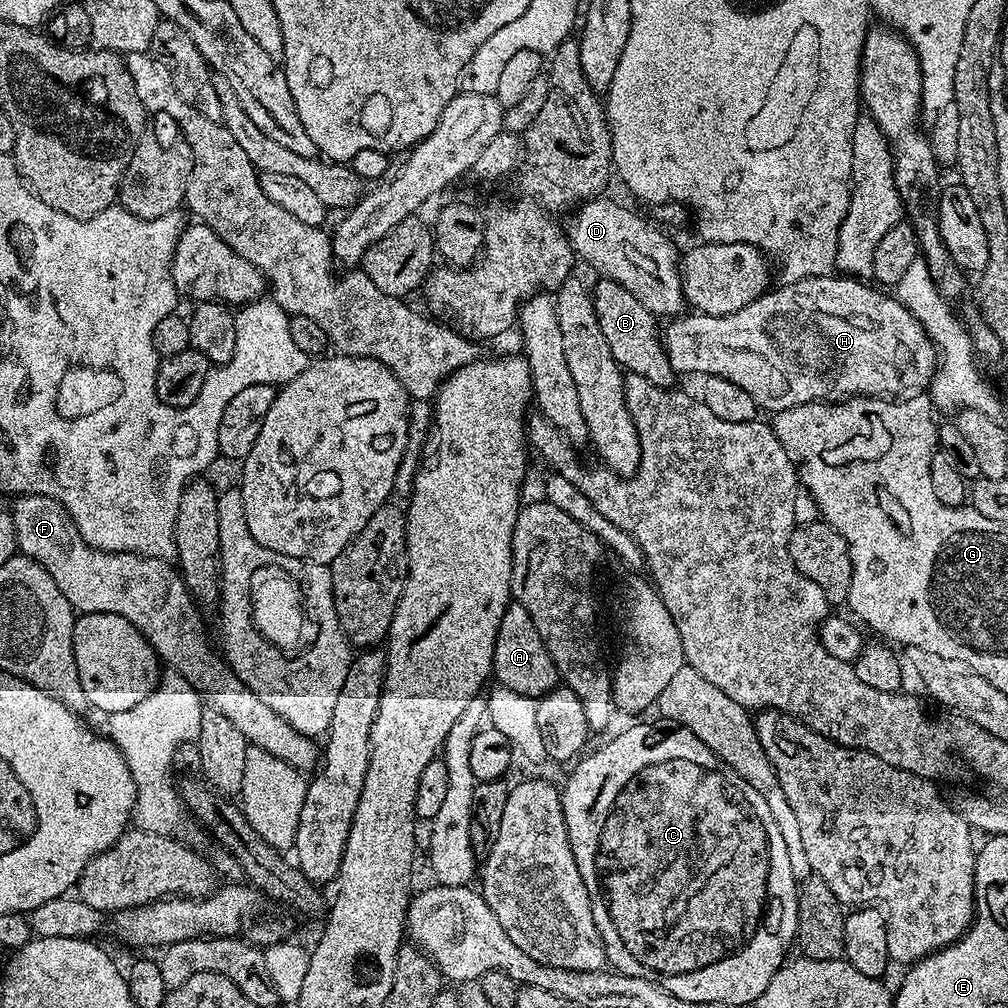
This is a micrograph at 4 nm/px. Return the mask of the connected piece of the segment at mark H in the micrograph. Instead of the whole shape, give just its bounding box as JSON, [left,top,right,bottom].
[662,274,938,414]

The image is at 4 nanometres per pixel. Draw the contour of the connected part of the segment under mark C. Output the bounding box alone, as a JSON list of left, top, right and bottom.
[560,723,798,1005]

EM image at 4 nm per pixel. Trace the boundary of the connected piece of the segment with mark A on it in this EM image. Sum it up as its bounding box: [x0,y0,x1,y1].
[492,603,558,698]

